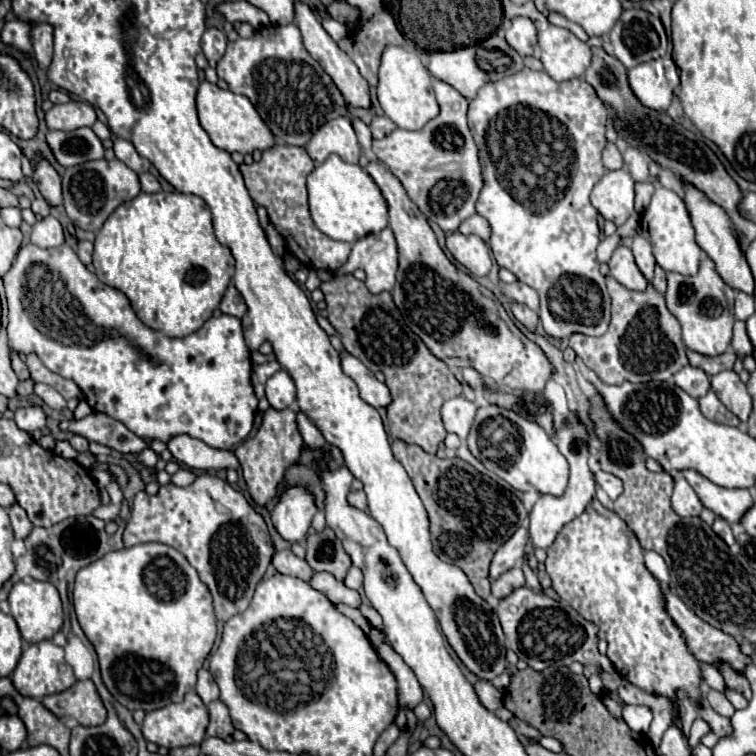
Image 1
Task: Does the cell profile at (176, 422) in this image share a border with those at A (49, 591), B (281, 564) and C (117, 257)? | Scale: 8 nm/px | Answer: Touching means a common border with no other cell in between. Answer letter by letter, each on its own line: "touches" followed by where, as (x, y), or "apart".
A: apart
B: apart
C: touches (137, 315)

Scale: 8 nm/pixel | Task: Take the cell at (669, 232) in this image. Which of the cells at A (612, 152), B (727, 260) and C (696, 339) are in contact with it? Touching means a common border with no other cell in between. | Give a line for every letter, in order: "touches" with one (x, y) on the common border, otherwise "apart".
A: apart
B: touches (692, 226)
C: touches (686, 274)

